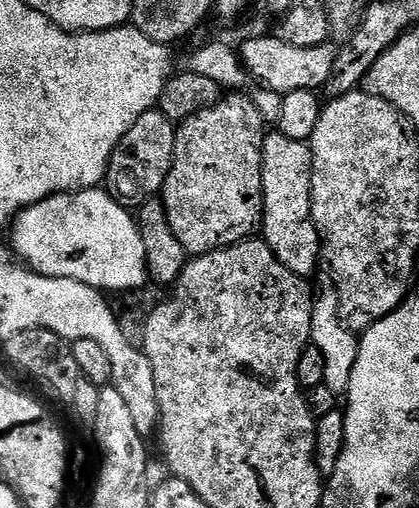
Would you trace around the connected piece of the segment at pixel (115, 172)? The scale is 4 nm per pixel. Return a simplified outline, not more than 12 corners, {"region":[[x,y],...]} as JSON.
{"region":[[143,112],[115,148],[107,175],[122,203],[162,193],[179,126]]}

